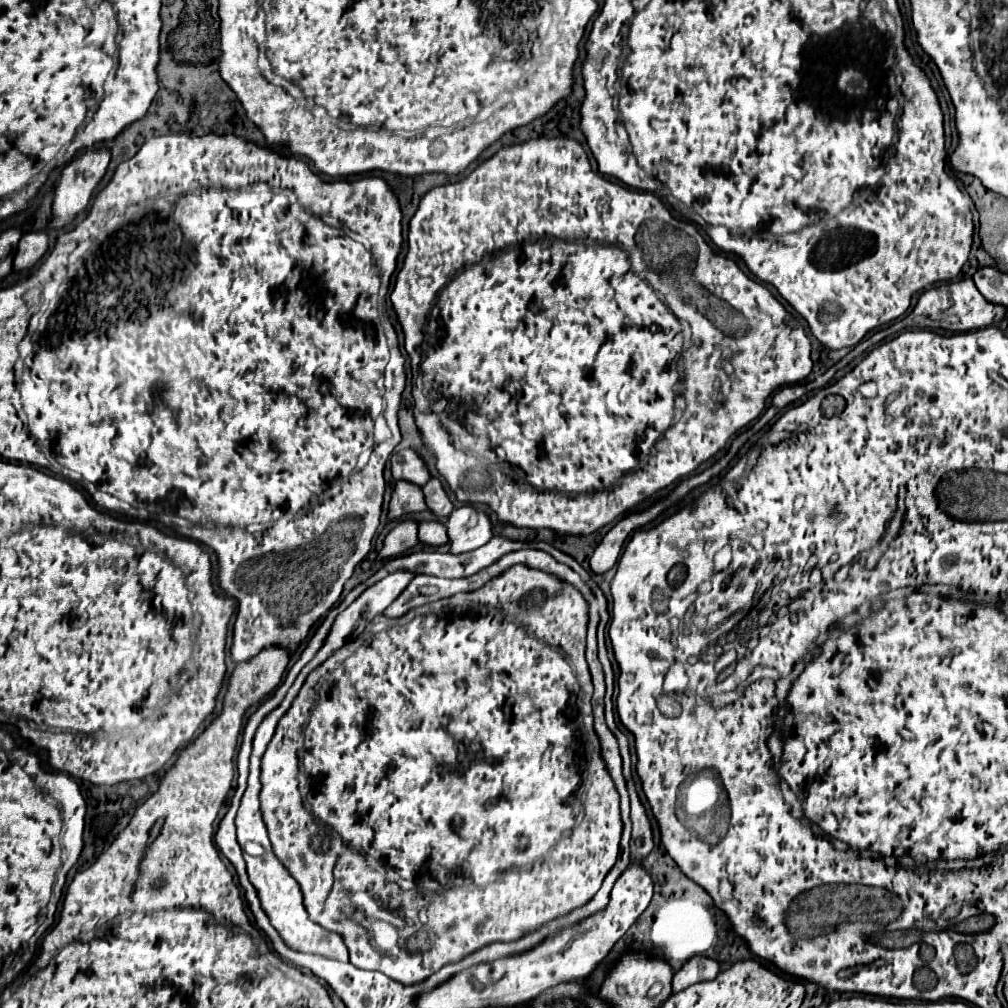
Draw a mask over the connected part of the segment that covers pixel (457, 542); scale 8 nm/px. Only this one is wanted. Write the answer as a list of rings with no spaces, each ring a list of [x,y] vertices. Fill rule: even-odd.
[[[463,504],[451,512],[447,520],[447,534],[451,546],[449,552],[453,554],[471,552],[493,538],[489,516],[469,504]]]

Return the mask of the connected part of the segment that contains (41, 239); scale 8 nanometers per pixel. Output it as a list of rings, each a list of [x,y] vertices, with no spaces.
[[[31,230],[31,232],[23,234],[23,238],[19,240],[13,268],[15,270],[33,268],[45,252],[47,252],[47,234],[43,230]]]

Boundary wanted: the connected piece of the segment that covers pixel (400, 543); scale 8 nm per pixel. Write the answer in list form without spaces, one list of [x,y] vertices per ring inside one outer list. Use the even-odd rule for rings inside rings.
[[[403,520],[399,522],[385,538],[383,550],[379,552],[379,558],[395,558],[407,552],[409,548],[417,546],[417,528],[419,524],[415,520]]]

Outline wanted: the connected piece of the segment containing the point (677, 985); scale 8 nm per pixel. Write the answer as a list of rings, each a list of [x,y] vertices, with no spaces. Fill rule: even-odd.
[[[693,956],[693,960],[687,960],[673,976],[673,992],[679,992],[691,984],[713,980],[719,972],[719,962],[705,956]]]

